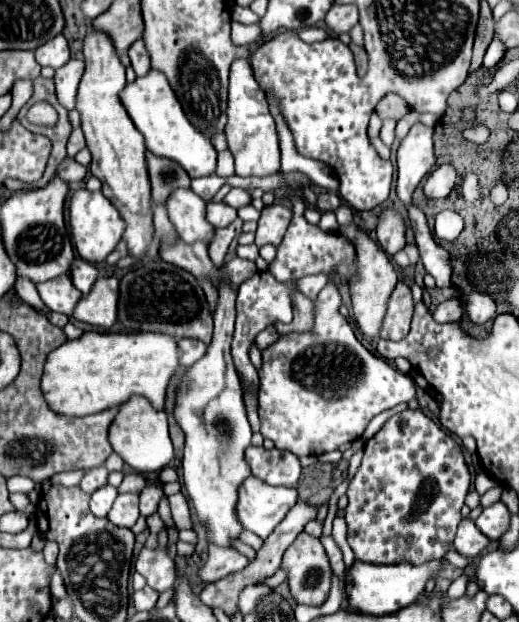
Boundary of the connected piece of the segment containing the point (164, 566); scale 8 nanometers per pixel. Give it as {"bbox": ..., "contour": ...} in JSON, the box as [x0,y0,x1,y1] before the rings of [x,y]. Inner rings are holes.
{"bbox":[135,530,175,593],"contour":[[[166,530],[158,534],[158,547],[155,551],[141,549],[135,563],[135,571],[147,579],[147,585],[151,585],[158,593],[163,593],[175,583],[175,561],[167,555],[165,545],[168,543]]]}

